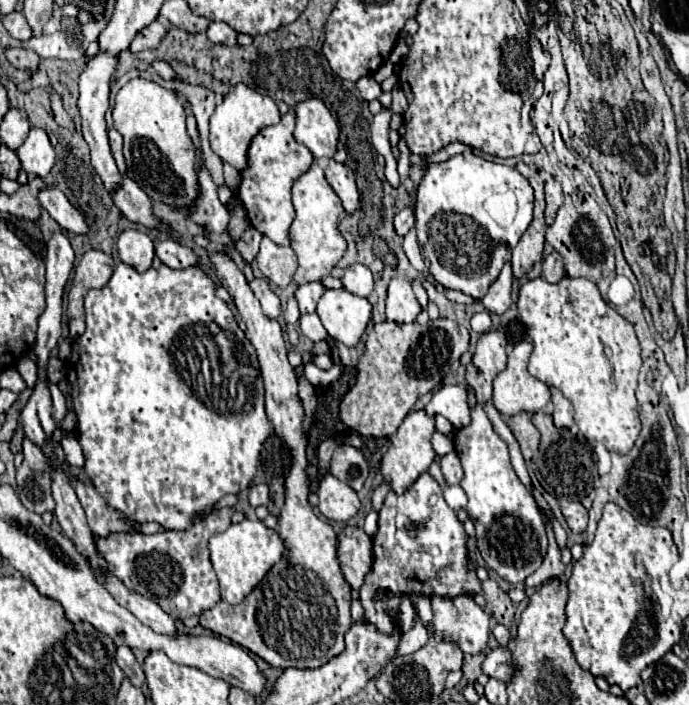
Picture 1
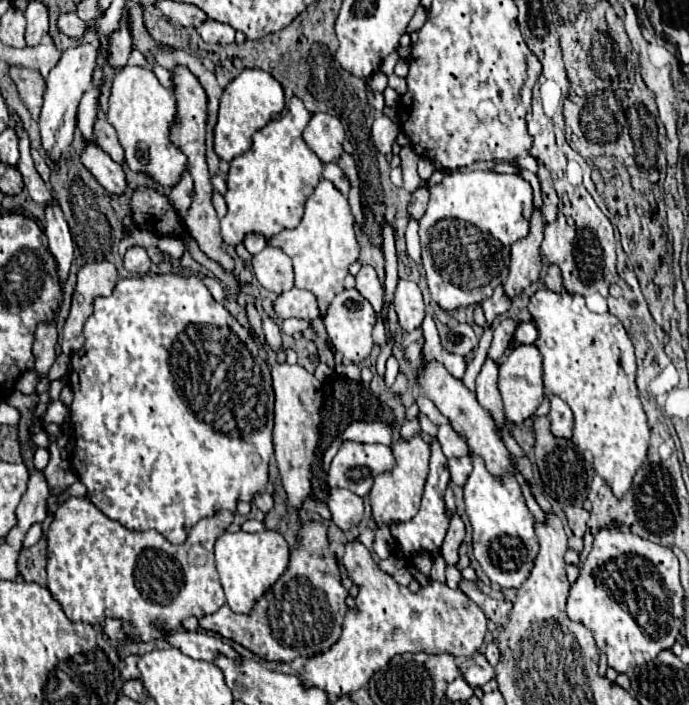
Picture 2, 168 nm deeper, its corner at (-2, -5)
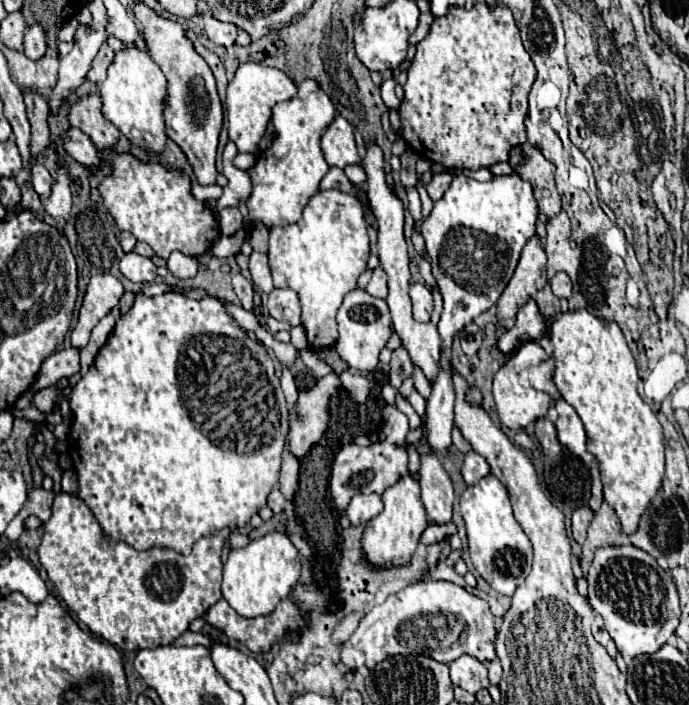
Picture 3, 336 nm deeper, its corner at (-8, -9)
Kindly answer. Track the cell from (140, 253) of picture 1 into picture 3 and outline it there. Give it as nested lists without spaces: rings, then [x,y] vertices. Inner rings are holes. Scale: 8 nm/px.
[[[130,252],[120,260],[120,272],[136,284],[148,284],[156,280],[156,264],[136,252]]]

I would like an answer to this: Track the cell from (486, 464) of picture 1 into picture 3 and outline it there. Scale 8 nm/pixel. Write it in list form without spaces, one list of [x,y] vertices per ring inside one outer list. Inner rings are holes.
[[[494,474],[484,476],[478,484],[468,486],[460,498],[460,512],[466,522],[470,558],[476,572],[500,594],[512,596],[520,582],[528,576],[532,564],[532,544],[522,526],[512,516],[510,500]]]

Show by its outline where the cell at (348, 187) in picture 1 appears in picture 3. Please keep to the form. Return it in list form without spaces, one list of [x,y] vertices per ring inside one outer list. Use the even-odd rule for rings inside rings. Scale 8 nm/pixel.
[[[330,168],[330,172],[322,178],[322,182],[320,182],[320,188],[322,190],[328,190],[328,188],[338,188],[338,190],[342,190],[342,192],[352,192],[352,184],[350,184],[350,180],[346,178],[346,174],[344,174],[344,170],[340,170],[340,168]]]

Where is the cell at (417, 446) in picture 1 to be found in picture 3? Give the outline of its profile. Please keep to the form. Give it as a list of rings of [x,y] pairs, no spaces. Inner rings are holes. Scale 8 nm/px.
[[[404,474],[394,486],[382,494],[384,510],[372,518],[362,534],[362,550],[370,564],[374,566],[392,566],[408,564],[414,554],[420,534],[428,526],[428,516],[420,500],[420,474]]]

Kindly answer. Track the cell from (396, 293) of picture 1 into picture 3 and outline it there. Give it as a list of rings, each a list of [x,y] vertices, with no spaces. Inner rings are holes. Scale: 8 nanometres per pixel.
[[[410,284],[410,298],[412,298],[412,312],[418,322],[428,322],[432,314],[432,290],[424,284]]]

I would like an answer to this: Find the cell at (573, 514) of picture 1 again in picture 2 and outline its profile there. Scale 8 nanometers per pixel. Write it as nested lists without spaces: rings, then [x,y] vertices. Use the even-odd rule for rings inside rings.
[[[568,506],[564,512],[566,512],[568,526],[574,532],[574,536],[584,536],[586,522],[588,522],[588,512],[584,508],[580,508],[580,506]]]

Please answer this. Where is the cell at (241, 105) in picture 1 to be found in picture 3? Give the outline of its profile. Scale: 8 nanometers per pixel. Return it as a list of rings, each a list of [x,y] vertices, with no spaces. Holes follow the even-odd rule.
[[[254,62],[240,64],[234,74],[234,80],[228,84],[228,94],[226,94],[228,136],[238,146],[238,152],[256,152],[258,142],[262,140],[266,126],[272,118],[272,108],[278,102],[292,100],[294,96],[296,96],[296,86],[282,70]]]

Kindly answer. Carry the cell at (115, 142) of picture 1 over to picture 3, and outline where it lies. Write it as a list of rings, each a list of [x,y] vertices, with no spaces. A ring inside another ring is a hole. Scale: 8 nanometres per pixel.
[[[88,96],[88,98],[72,104],[70,112],[68,112],[68,120],[72,126],[76,126],[84,134],[88,134],[100,150],[112,148],[120,138],[120,132],[116,130],[116,126],[112,122],[108,122],[102,114],[100,96]]]

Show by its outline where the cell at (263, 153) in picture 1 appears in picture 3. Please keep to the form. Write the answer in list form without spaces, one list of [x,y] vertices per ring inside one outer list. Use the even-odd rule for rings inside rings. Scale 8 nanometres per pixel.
[[[304,80],[298,86],[296,98],[274,106],[272,122],[276,128],[276,138],[264,152],[256,154],[256,164],[246,170],[252,180],[252,192],[246,198],[248,218],[242,222],[242,228],[238,232],[230,236],[218,236],[218,240],[212,244],[214,256],[236,256],[242,250],[242,244],[248,236],[248,228],[244,226],[262,222],[266,228],[274,228],[296,224],[302,218],[308,200],[318,192],[320,180],[330,170],[320,150],[320,136],[326,130],[326,126],[334,120],[334,116],[336,108],[332,106],[332,100],[312,80]]]

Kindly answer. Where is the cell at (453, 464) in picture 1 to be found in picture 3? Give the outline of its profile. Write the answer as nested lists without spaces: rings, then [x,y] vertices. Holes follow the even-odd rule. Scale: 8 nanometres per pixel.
[[[470,450],[470,452],[464,456],[462,478],[466,480],[466,484],[476,484],[476,482],[480,482],[488,472],[490,472],[490,466],[488,466],[488,462],[486,462],[480,454],[476,454],[474,450]]]

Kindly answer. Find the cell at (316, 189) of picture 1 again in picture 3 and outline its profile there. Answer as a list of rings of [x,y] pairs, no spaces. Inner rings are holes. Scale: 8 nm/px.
[[[320,190],[316,196],[310,198],[308,206],[304,208],[302,222],[294,226],[282,226],[270,230],[268,240],[268,260],[274,276],[276,288],[292,288],[300,296],[302,306],[302,326],[306,328],[308,346],[312,350],[332,346],[336,342],[336,312],[342,306],[344,296],[356,288],[358,276],[366,270],[366,262],[370,256],[370,242],[366,234],[366,220],[362,204],[356,196],[340,192],[340,190]]]

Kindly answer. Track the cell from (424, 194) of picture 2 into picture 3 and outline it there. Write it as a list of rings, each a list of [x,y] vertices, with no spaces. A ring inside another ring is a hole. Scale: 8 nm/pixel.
[[[444,172],[444,174],[434,174],[432,182],[426,184],[426,192],[428,192],[428,196],[432,198],[432,202],[436,202],[436,200],[442,198],[442,194],[448,190],[450,182],[452,182],[452,174],[448,174],[448,172]]]

